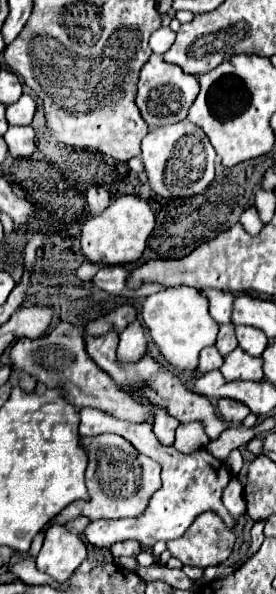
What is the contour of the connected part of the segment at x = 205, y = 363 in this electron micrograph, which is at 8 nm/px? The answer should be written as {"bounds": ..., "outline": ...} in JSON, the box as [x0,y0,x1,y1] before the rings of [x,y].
{"bounds":[196,345,224,375],"outline":[[[212,345],[212,347],[204,347],[204,349],[200,351],[200,359],[198,359],[196,371],[198,371],[200,375],[204,375],[204,373],[208,373],[208,371],[220,369],[220,367],[222,367],[222,361],[224,361],[224,357],[218,353],[218,349],[216,349],[214,345]]]}

